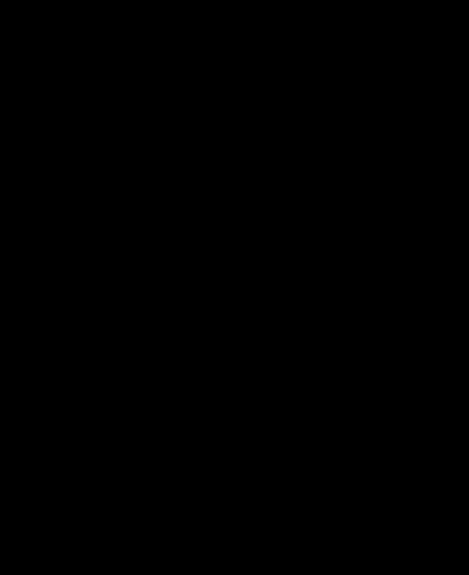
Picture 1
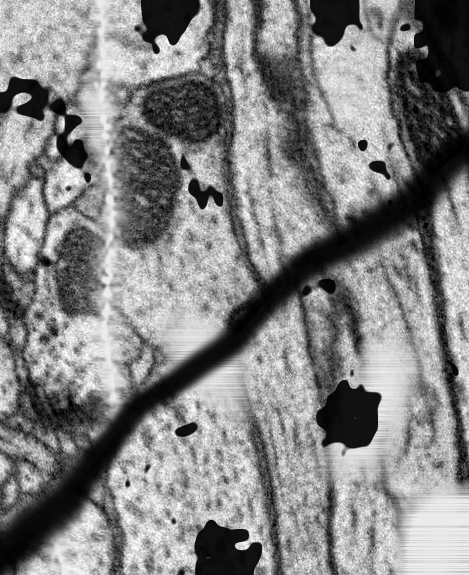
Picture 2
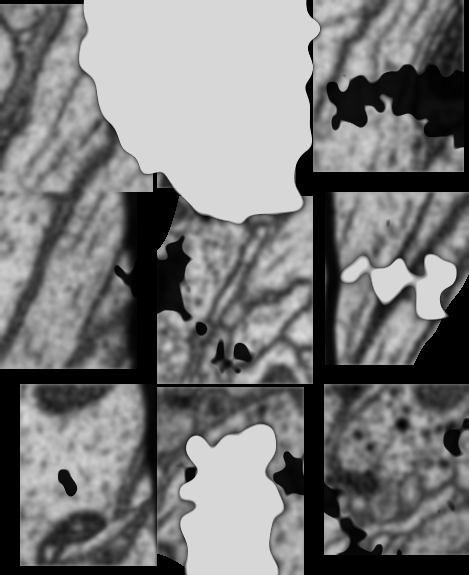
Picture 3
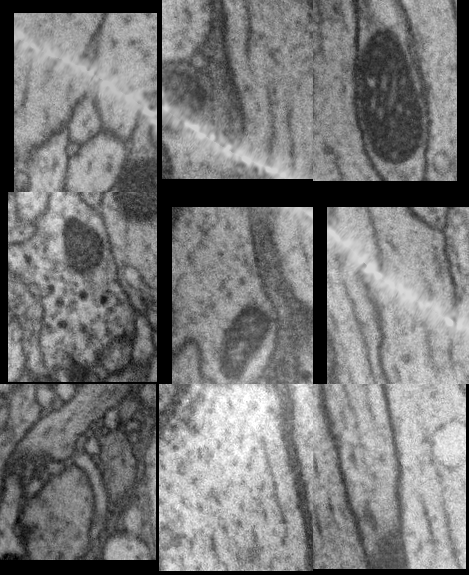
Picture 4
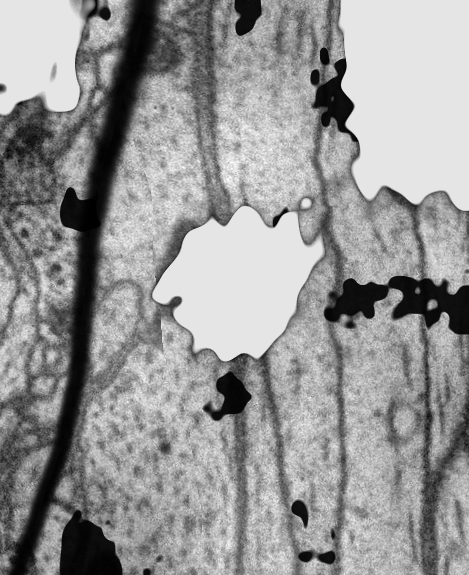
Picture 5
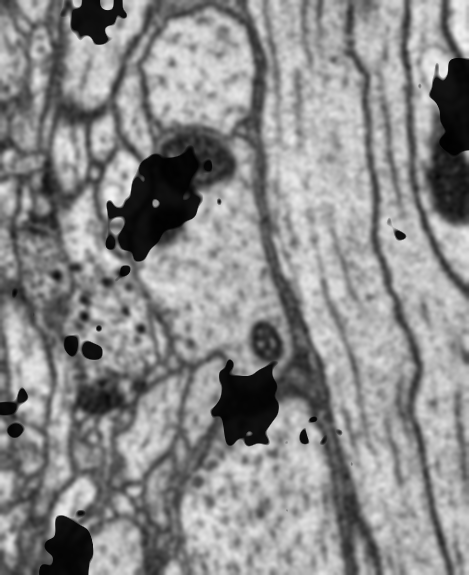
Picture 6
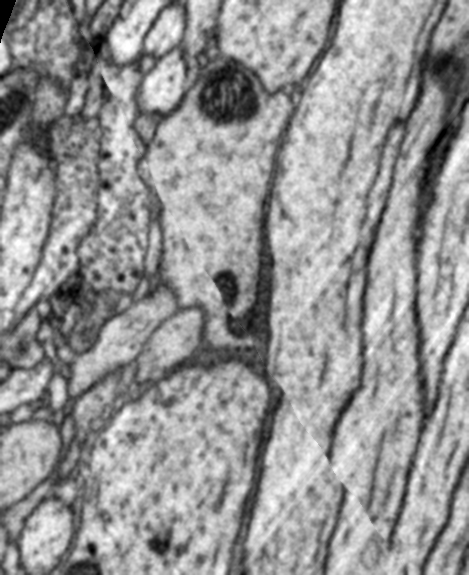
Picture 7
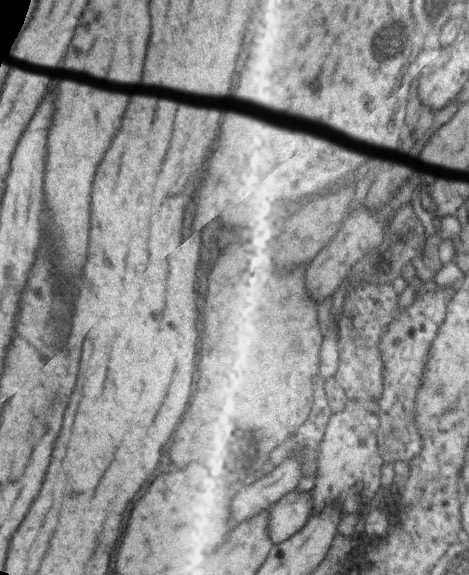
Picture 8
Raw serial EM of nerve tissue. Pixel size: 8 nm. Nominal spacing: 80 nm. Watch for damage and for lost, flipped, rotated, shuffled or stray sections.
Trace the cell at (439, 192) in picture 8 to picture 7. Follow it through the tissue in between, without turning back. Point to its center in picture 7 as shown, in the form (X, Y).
(26, 386)

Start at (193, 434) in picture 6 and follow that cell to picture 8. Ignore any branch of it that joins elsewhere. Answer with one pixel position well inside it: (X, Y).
(307, 232)

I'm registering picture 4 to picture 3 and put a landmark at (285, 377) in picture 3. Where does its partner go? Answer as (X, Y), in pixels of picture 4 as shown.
(80, 229)

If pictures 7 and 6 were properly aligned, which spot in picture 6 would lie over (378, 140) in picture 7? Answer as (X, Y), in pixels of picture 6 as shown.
(345, 138)

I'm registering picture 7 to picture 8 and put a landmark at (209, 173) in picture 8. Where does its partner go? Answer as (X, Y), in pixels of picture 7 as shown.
(267, 421)

